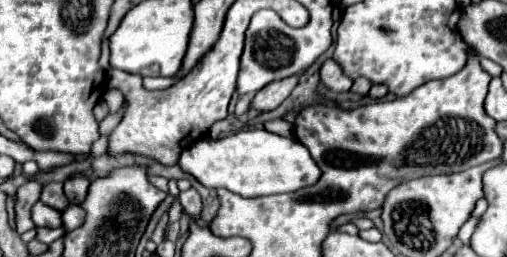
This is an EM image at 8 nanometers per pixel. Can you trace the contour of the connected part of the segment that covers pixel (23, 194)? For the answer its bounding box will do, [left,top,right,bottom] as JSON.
[16,182,44,234]

